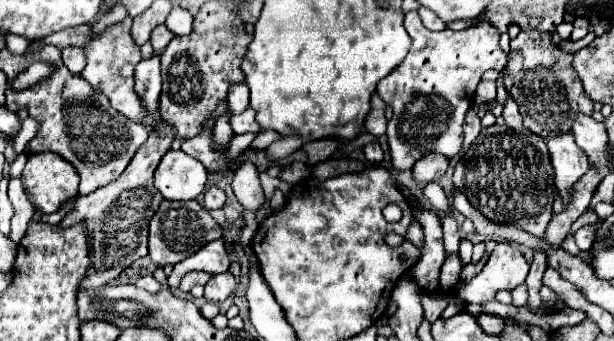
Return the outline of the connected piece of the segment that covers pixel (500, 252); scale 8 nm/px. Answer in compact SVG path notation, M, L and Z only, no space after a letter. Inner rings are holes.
M498 242L490 252L484 270L470 280L470 288L466 288L466 302L484 304L494 300L498 290L514 290L524 284L528 270L530 266L518 248L508 242Z

